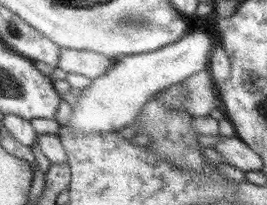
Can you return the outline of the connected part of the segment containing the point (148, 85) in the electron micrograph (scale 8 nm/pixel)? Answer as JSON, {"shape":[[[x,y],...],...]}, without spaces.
{"shape":[[[204,29],[190,31],[180,40],[171,45],[166,45],[162,49],[120,57],[114,61],[113,66],[102,77],[92,80],[86,89],[78,92],[78,102],[72,107],[73,113],[70,122],[62,126],[66,126],[71,132],[74,131],[73,134],[88,135],[89,133],[118,132],[125,125],[132,124],[145,103],[152,97],[168,89],[171,85],[182,83],[193,73],[209,69],[209,61],[216,46],[214,37],[212,33],[208,33]]]}

